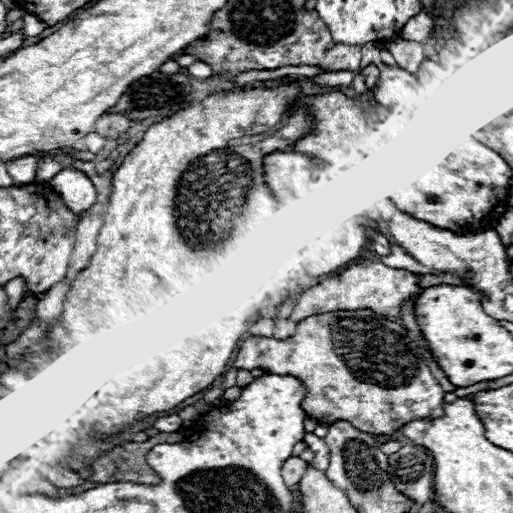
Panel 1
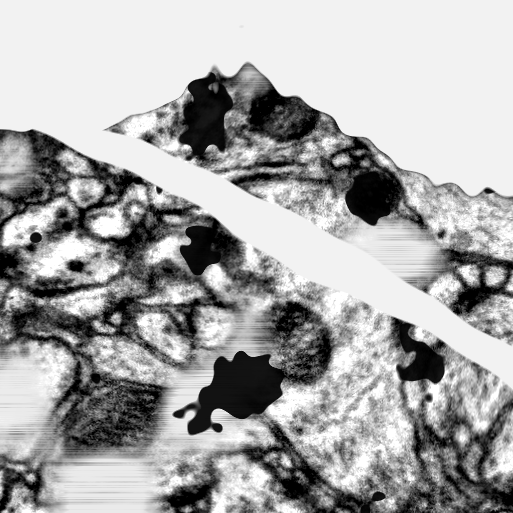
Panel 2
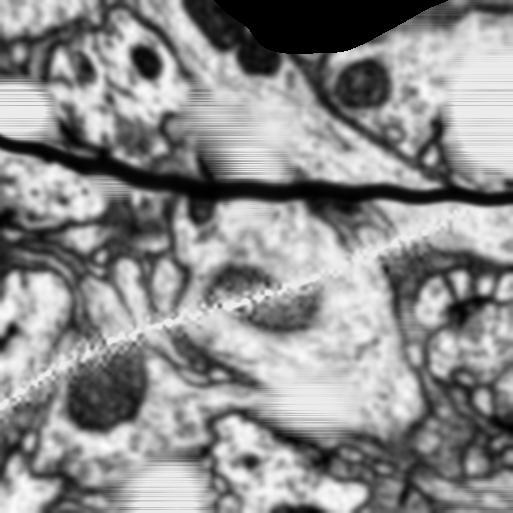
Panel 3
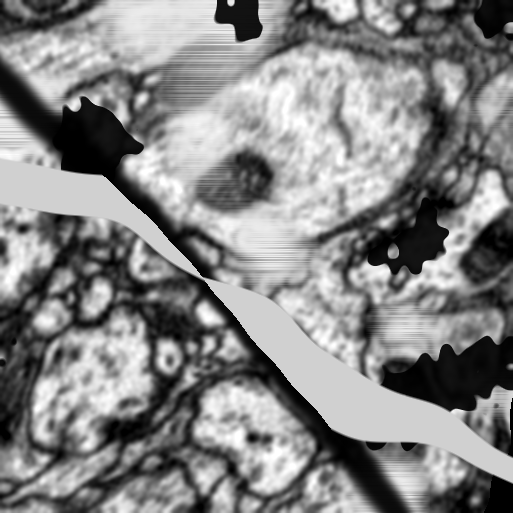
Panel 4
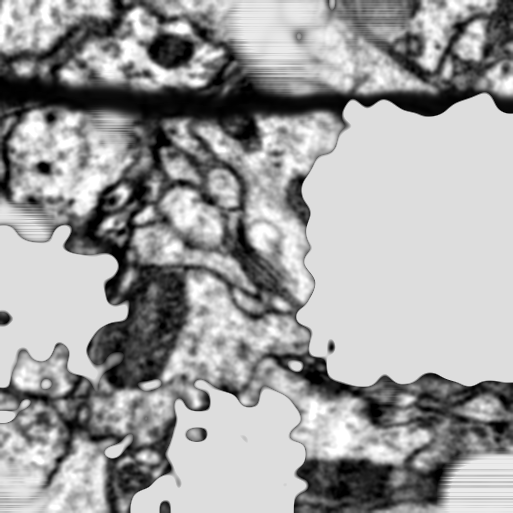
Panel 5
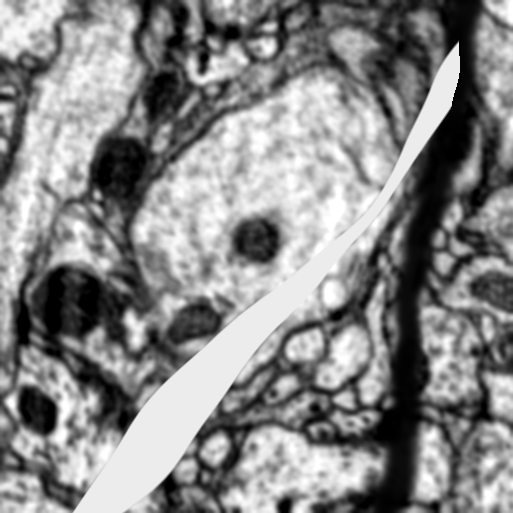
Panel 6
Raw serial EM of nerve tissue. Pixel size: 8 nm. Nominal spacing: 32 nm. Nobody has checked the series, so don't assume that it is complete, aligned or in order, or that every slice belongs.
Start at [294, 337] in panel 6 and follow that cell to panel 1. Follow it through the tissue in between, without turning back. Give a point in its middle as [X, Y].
[287, 173]

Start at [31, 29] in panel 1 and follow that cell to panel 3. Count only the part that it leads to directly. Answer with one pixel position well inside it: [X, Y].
[432, 156]

